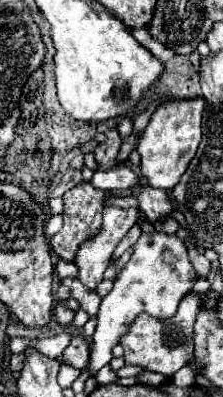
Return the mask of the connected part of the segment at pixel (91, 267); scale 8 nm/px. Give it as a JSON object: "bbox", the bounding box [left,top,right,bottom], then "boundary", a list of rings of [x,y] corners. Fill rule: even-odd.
{"bbox":[75,206,137,290],"boundary":[[[105,206],[103,224],[99,232],[87,238],[75,254],[75,266],[79,268],[79,282],[87,288],[95,290],[103,280],[103,272],[109,266],[109,258],[117,246],[117,242],[129,232],[129,228],[137,222],[137,208],[113,208]]]}

